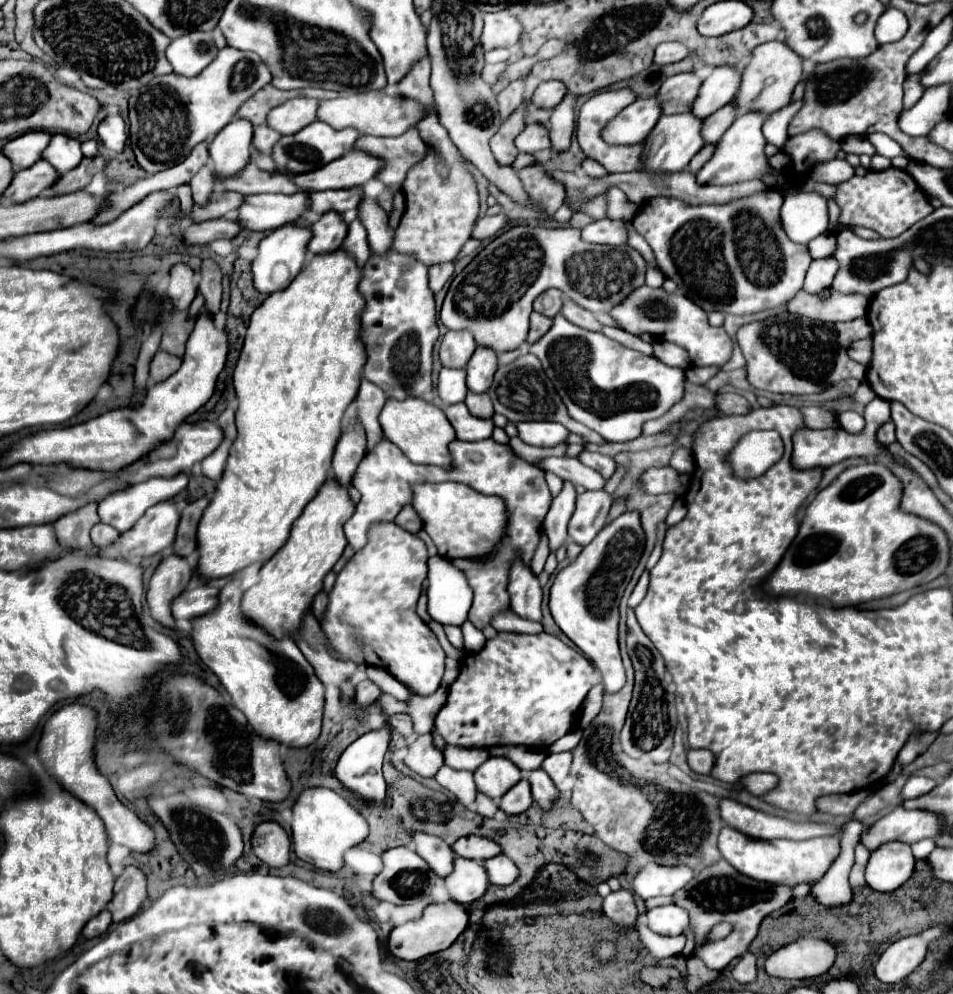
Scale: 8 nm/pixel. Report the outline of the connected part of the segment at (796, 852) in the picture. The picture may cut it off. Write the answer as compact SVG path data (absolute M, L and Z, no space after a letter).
M723 826L719 834L719 850L723 858L741 874L755 878L759 882L785 882L789 886L797 886L799 882L817 882L829 870L833 860L839 856L839 842L837 838L831 840L773 840L763 842L749 838L729 826Z

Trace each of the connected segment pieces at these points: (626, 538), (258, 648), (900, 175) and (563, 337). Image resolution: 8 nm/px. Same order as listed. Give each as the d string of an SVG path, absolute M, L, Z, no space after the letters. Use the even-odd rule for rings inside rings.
M627 510L613 522L609 522L595 540L583 548L583 552L563 568L551 586L549 608L557 626L571 638L575 646L595 664L603 676L603 686L607 694L619 692L625 684L625 668L621 664L619 644L617 644L617 624L619 624L619 602L625 592L627 582L639 558L645 550L645 530L641 526L641 516L637 510ZM615 536L615 560L609 556L609 544Z
M231 576L219 592L219 606L205 616L191 620L191 640L199 658L215 672L233 704L247 716L249 724L271 740L305 748L321 732L325 688L289 636L273 638L253 624L241 610L241 580Z
M887 168L881 172L867 170L865 176L853 176L847 182L837 184L835 202L841 206L839 224L843 226L863 226L879 232L883 238L895 238L911 228L921 218L933 212L933 206L917 182L899 168Z
M561 314L553 318L553 326L549 328L549 332L541 340L537 340L529 348L529 352L541 360L543 370L559 392L563 404L567 406L569 416L599 432L607 442L627 442L637 438L641 434L643 422L663 416L673 404L683 398L685 372L681 368L667 366L655 356L645 356L637 350L631 350L607 338L603 332L589 332L585 328L579 328L565 320Z

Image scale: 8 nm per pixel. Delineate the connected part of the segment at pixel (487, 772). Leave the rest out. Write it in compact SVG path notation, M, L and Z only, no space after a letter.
M491 756L473 772L473 776L479 792L499 800L511 786L521 780L521 770L507 758Z

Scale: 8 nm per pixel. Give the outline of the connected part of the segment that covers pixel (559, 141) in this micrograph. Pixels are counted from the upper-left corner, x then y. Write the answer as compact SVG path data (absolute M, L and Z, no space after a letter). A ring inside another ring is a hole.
M565 96L563 102L553 110L553 116L549 120L549 136L551 136L551 148L557 152L569 150L573 128L575 128L575 110L573 110L575 96Z

